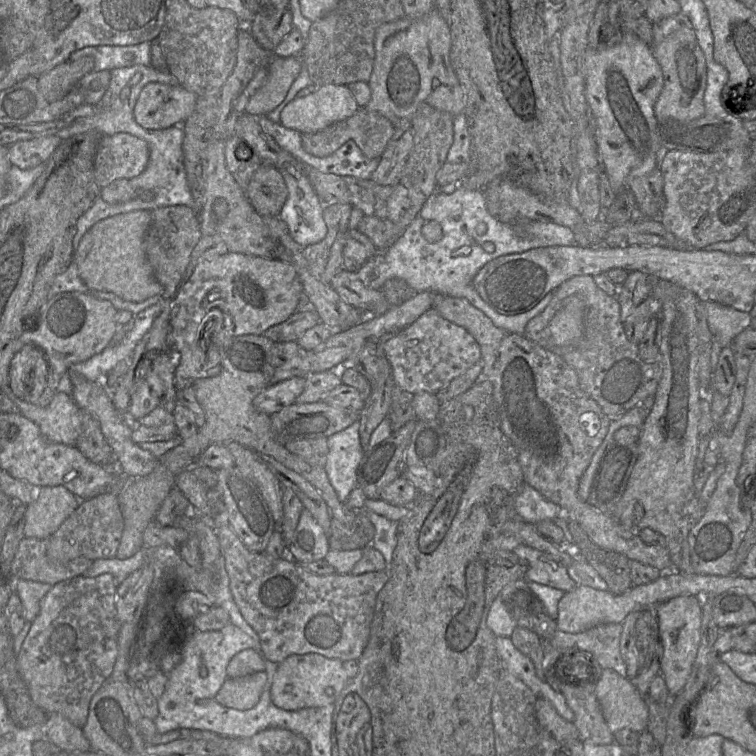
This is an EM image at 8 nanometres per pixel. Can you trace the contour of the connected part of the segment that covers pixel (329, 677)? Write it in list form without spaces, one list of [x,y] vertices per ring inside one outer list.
[[[315,653],[291,655],[278,663],[272,681],[271,701],[276,707],[287,711],[323,707],[335,702],[349,680],[343,662],[338,659]]]

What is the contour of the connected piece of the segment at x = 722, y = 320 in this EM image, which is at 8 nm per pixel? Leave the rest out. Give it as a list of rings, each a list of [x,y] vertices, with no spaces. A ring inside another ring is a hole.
[[[703,302],[703,306],[708,328],[722,348],[730,346],[738,334],[750,327],[748,312],[716,302]]]

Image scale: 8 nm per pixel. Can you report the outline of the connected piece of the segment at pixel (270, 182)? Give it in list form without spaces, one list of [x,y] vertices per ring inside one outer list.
[[[261,163],[249,181],[246,194],[260,215],[278,217],[288,196],[281,170]]]

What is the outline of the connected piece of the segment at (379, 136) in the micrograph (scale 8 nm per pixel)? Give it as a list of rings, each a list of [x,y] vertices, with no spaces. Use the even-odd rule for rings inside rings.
[[[359,108],[351,117],[318,132],[301,133],[302,146],[307,153],[313,156],[325,157],[334,153],[348,140],[353,140],[367,158],[378,158],[382,155],[394,130],[394,125],[386,117],[365,108]]]

